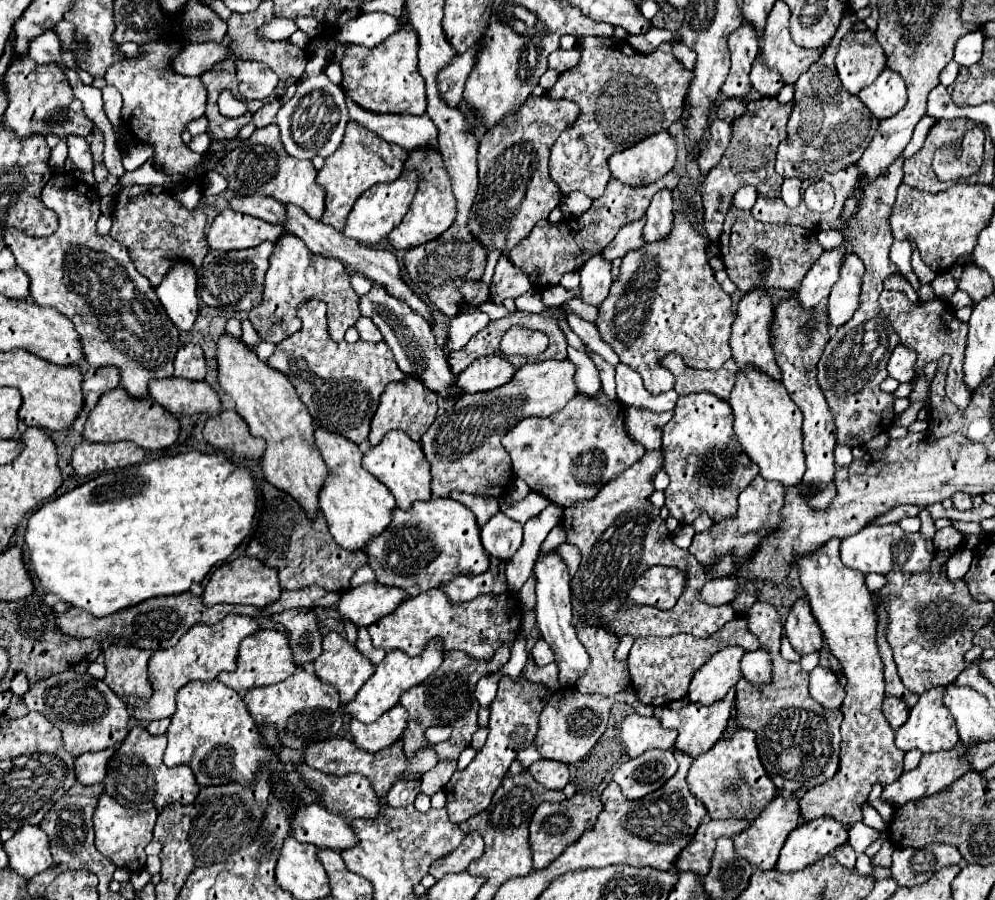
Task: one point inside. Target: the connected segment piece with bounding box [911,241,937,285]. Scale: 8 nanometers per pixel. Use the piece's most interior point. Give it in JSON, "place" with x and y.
{"place":[926,274]}

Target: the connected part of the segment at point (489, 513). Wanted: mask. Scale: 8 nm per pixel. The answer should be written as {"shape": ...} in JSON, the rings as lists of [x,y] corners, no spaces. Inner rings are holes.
{"shape":[[[451,491],[449,497],[455,499],[455,501],[461,501],[463,505],[467,505],[475,513],[479,525],[485,525],[485,521],[491,519],[495,511],[499,511],[499,505],[493,497],[479,497],[479,495],[461,493],[461,491]]]}

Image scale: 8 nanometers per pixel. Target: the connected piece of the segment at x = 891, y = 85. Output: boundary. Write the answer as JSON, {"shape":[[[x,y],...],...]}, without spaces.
{"shape":[[[883,69],[883,73],[869,87],[861,89],[857,97],[877,119],[893,117],[907,103],[905,85],[901,77],[891,69]]]}

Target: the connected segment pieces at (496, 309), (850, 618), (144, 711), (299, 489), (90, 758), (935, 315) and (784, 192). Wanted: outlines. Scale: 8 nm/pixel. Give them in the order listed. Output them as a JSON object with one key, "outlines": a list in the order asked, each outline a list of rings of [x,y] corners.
{"outlines":[[[[485,302],[483,305],[465,305],[463,311],[483,311],[487,313],[491,320],[498,320],[509,316],[511,313],[502,305],[496,305],[490,302]]],[[[831,539],[827,545],[823,545],[823,549],[819,549],[819,553],[811,553],[811,557],[803,557],[803,561],[797,561],[799,573],[801,573],[801,585],[809,597],[809,605],[813,611],[813,617],[817,619],[825,641],[829,645],[831,655],[837,657],[837,661],[843,667],[843,675],[847,677],[847,697],[841,705],[843,711],[843,723],[841,723],[841,763],[839,763],[839,771],[835,773],[835,777],[831,777],[829,781],[813,787],[811,791],[807,791],[803,795],[803,799],[799,801],[801,805],[801,817],[803,821],[813,821],[813,819],[821,819],[821,817],[833,817],[835,821],[839,821],[847,831],[853,827],[853,823],[863,819],[861,807],[863,803],[867,803],[867,797],[871,793],[871,787],[875,783],[879,785],[887,785],[893,783],[895,779],[899,779],[899,775],[903,773],[903,757],[905,753],[901,749],[895,747],[893,739],[895,733],[891,729],[891,725],[887,723],[887,719],[881,713],[881,703],[885,699],[885,683],[883,683],[883,661],[879,657],[877,651],[877,613],[875,613],[875,603],[873,603],[873,593],[867,589],[865,585],[865,577],[863,573],[859,573],[857,569],[849,569],[841,563],[839,559],[839,539]]],[[[227,615],[215,625],[193,625],[175,647],[155,651],[149,659],[149,681],[153,695],[147,699],[129,697],[127,705],[137,721],[153,721],[171,717],[175,711],[175,695],[189,681],[213,681],[221,671],[233,671],[237,665],[237,647],[241,639],[255,633],[259,627],[255,619],[243,615]]],[[[231,335],[221,337],[217,359],[219,383],[223,391],[235,401],[235,411],[245,419],[251,435],[263,437],[267,441],[263,455],[265,479],[275,489],[291,495],[305,509],[307,519],[315,519],[319,513],[319,491],[329,471],[315,445],[315,425],[307,407],[287,377],[259,361],[259,357],[243,341],[233,339]]],[[[109,747],[97,753],[83,753],[75,759],[75,771],[77,771],[77,781],[83,785],[93,785],[101,783],[107,773],[107,763],[113,757],[117,747]]],[[[883,291],[879,297],[881,309],[883,313],[889,317],[893,329],[899,333],[901,343],[915,349],[919,359],[917,359],[917,377],[913,379],[913,393],[909,397],[909,401],[915,399],[927,399],[929,397],[929,387],[923,375],[923,367],[927,361],[935,361],[941,355],[951,355],[951,401],[959,407],[965,409],[969,405],[971,393],[967,389],[967,385],[963,383],[963,359],[965,359],[965,347],[967,347],[967,323],[961,323],[955,317],[955,309],[951,307],[951,303],[945,301],[917,301],[917,303],[909,303],[909,299],[905,297],[905,293],[901,291]]],[[[789,177],[783,181],[783,189],[781,189],[781,199],[785,201],[787,207],[797,207],[801,201],[801,193],[799,193],[801,181],[797,177]]]]}

